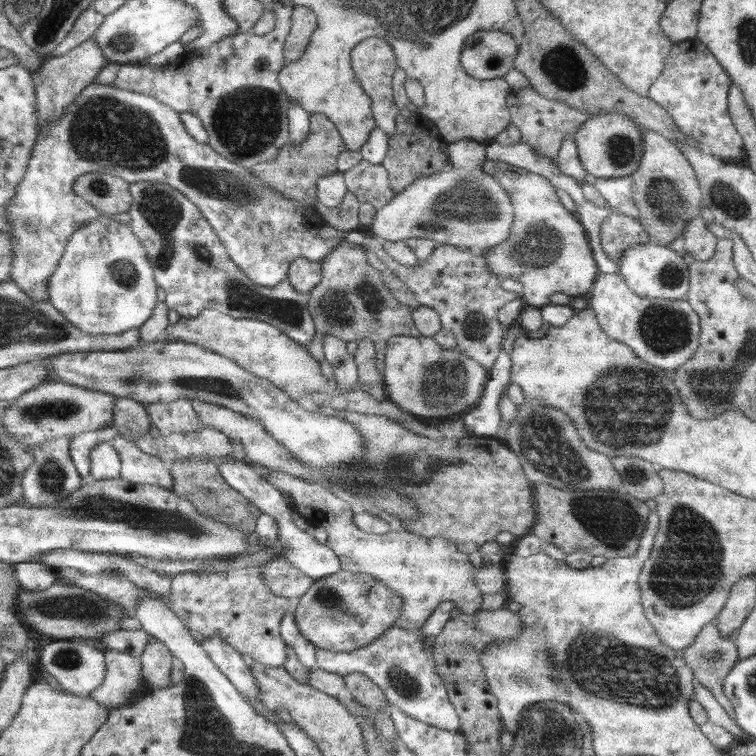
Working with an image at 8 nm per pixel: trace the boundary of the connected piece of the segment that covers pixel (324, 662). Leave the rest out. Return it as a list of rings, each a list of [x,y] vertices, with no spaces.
[[[398,627],[386,630],[374,642],[348,652],[336,652],[318,648],[316,651],[316,668],[340,675],[365,674],[377,684],[385,694],[389,706],[398,707],[408,716],[436,726],[436,728],[458,731],[460,719],[448,698],[443,680],[437,673],[437,665],[431,649],[426,649],[424,631],[406,631]]]

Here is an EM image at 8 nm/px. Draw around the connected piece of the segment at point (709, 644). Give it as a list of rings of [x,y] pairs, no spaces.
[[[716,619],[705,624],[700,634],[696,636],[694,644],[682,649],[679,653],[684,662],[690,667],[694,674],[694,680],[705,686],[714,695],[714,698],[724,707],[724,710],[735,718],[735,710],[728,697],[724,694],[723,686],[726,675],[732,670],[732,667],[740,659],[733,638],[724,638],[718,628],[716,628]]]

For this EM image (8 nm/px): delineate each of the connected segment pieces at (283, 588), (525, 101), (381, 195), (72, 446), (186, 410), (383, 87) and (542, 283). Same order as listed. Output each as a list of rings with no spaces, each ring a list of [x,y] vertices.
[[[276,558],[258,568],[262,579],[276,596],[289,598],[293,602],[313,583],[312,578],[296,569],[284,558]]]
[[[530,86],[524,90],[511,91],[507,97],[507,107],[511,114],[511,123],[520,131],[521,142],[528,144],[528,147],[534,147],[544,157],[554,160],[560,153],[563,138],[567,134],[575,133],[583,122],[592,117],[588,111],[568,106],[564,101],[544,98]]]
[[[361,161],[343,172],[347,189],[362,202],[368,202],[378,208],[392,200],[395,191],[390,188],[387,170],[382,165]]]
[[[109,422],[109,424],[100,430],[83,432],[82,434],[77,434],[72,438],[69,442],[69,453],[78,474],[80,474],[85,481],[92,479],[90,472],[92,447],[101,442],[109,443],[112,439],[117,439],[118,437],[124,436],[119,434],[117,429],[114,427],[113,422]]]
[[[179,398],[172,402],[148,403],[145,408],[152,424],[158,428],[159,433],[192,434],[201,427],[201,422],[193,409],[191,399]]]
[[[366,38],[352,50],[351,62],[354,75],[356,75],[358,83],[360,83],[360,87],[371,100],[376,126],[391,137],[396,132],[395,121],[400,116],[392,91],[393,75],[397,69],[394,50],[382,38]]]
[[[484,160],[483,171],[493,176],[508,191],[514,209],[514,220],[508,238],[499,245],[481,252],[491,272],[500,277],[513,278],[524,287],[521,298],[524,304],[543,307],[550,304],[554,293],[562,293],[569,297],[587,297],[596,282],[599,266],[596,264],[585,228],[576,215],[572,214],[561,202],[556,187],[543,176],[532,171],[508,165],[499,161]]]

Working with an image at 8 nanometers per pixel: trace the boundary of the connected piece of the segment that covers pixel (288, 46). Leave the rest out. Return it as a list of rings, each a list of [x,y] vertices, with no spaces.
[[[294,6],[289,34],[284,42],[283,56],[286,64],[304,55],[312,34],[318,26],[314,11],[307,6]]]

